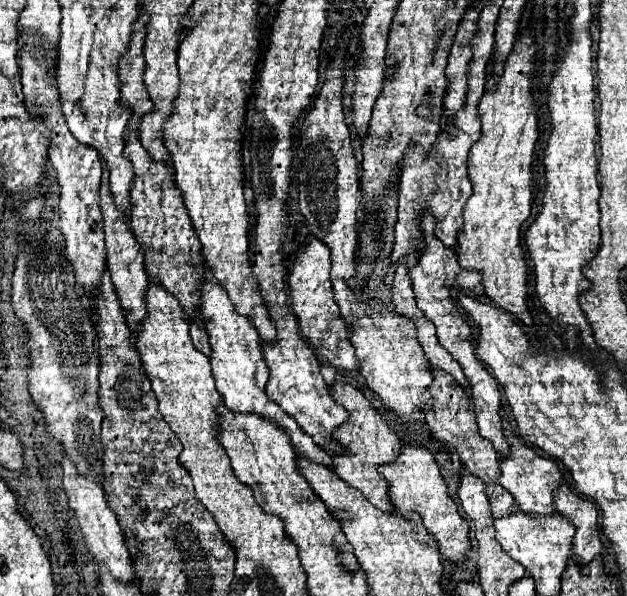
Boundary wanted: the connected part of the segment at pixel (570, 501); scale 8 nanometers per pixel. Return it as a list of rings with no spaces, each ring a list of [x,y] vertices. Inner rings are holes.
[[[564,481],[554,491],[554,509],[566,515],[574,527],[574,555],[580,557],[582,563],[590,563],[600,555],[602,543],[598,537],[598,509],[592,501],[578,495]]]

